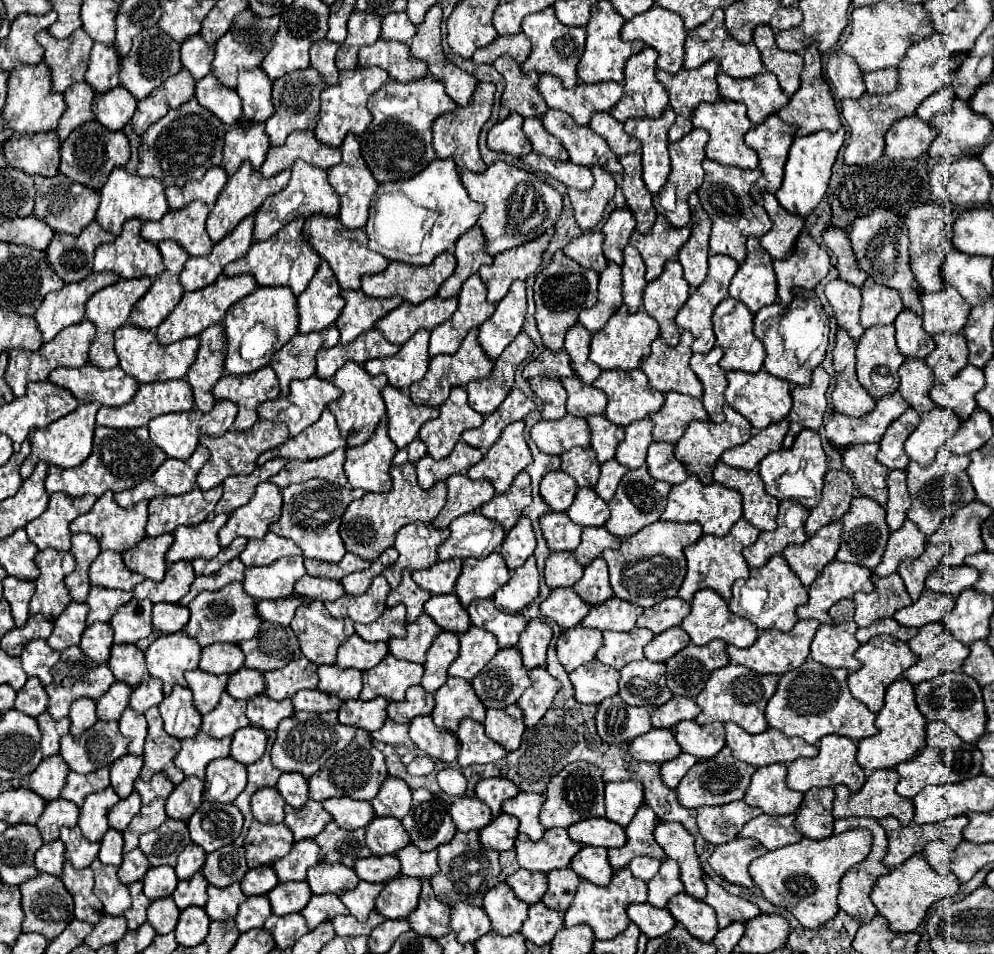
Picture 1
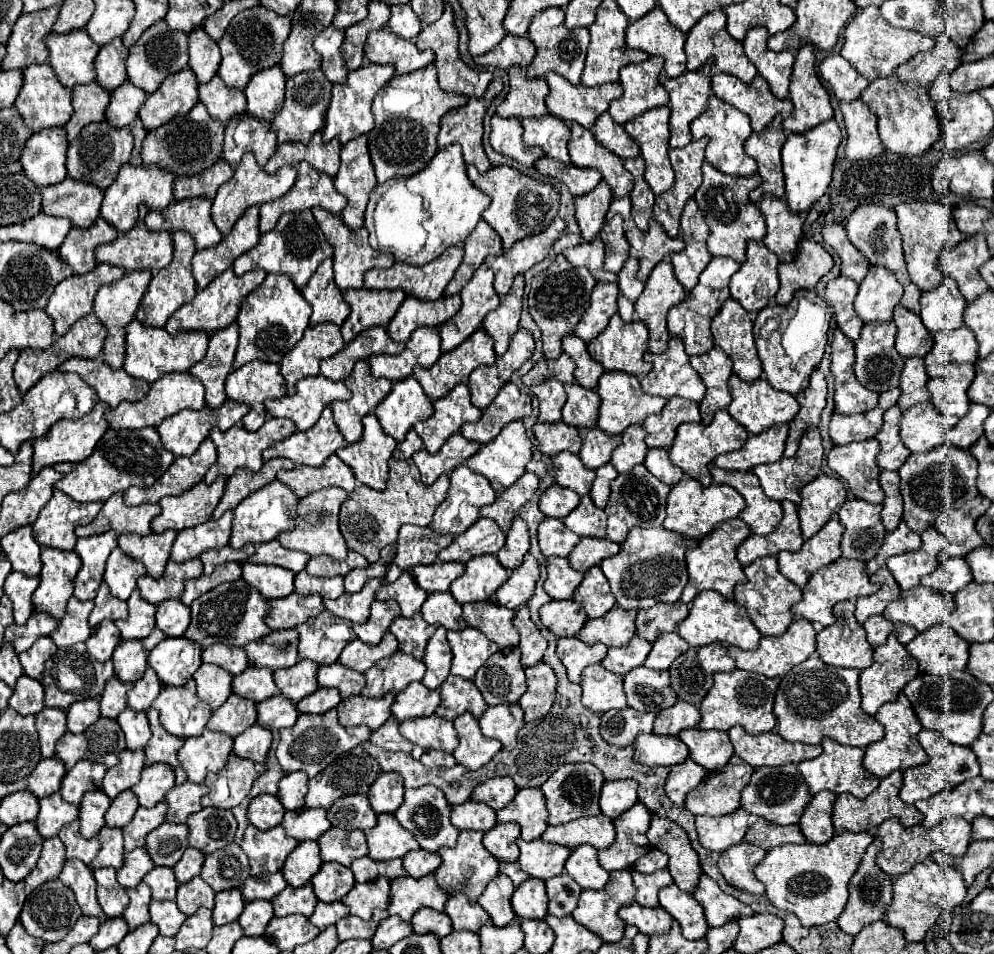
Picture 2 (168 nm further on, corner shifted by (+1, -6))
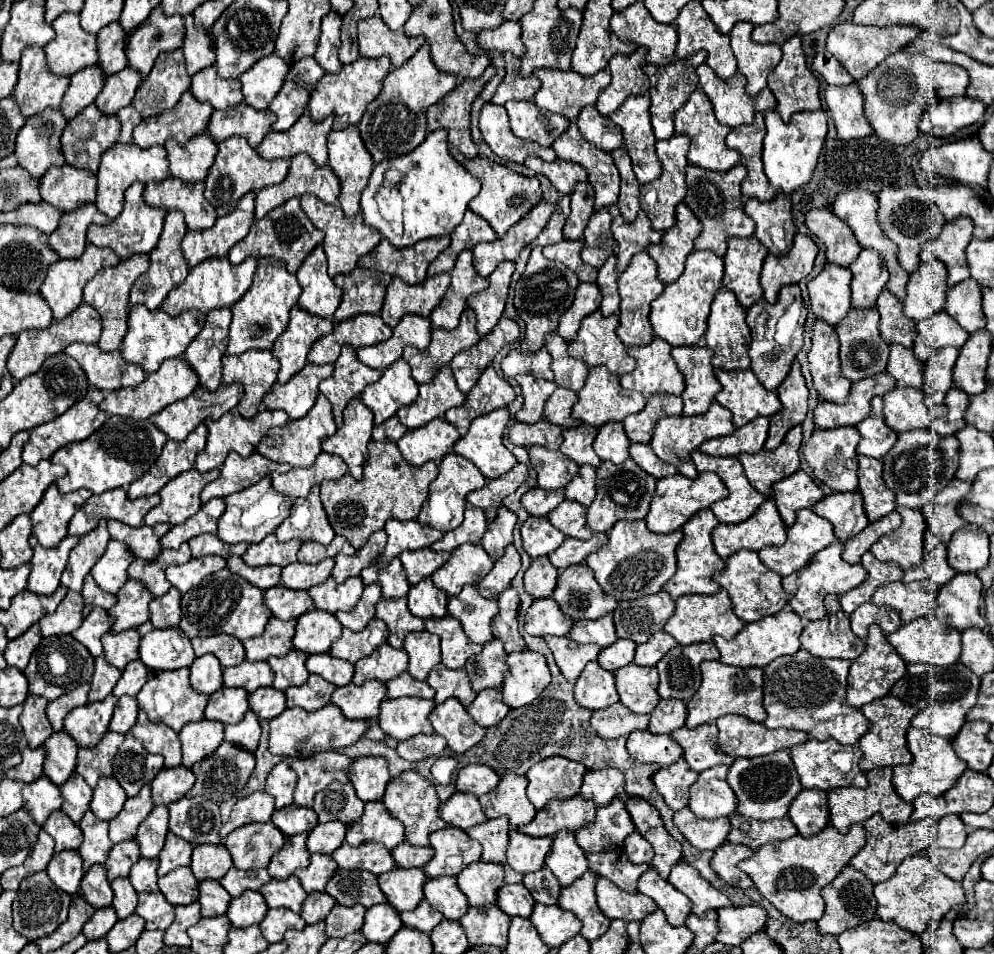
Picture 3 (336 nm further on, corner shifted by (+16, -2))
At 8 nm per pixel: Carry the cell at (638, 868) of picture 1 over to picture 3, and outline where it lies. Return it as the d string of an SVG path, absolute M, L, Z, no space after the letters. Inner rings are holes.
M634 831L626 837L624 851L632 863L650 863L654 857L650 843L640 835L640 831Z

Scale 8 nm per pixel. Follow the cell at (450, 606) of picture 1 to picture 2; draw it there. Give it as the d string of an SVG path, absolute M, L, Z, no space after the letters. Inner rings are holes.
M431 593L421 607L421 615L427 623L443 625L451 631L461 631L467 623L461 617L461 605L455 603L455 597L447 593Z

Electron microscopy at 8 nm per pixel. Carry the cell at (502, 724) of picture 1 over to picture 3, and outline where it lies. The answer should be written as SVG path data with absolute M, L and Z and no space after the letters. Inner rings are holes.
M484 689L476 695L476 699L472 701L472 705L466 707L468 713L474 717L474 721L482 727L494 727L496 723L500 723L506 713L510 711L510 707L502 701L500 689Z

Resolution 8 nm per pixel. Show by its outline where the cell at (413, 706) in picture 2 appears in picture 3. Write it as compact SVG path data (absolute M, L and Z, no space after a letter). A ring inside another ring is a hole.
M408 671L400 673L398 677L390 679L386 683L388 687L388 697L398 699L398 697L424 697L424 699L434 699L434 691L426 681L414 679Z

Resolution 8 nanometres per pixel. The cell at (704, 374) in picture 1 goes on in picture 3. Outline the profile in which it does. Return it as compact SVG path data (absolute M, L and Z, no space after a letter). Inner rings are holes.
M690 345L690 347L674 347L672 357L684 375L686 389L680 395L684 403L684 415L698 415L708 411L714 395L720 391L720 383L712 371L712 351L708 347Z

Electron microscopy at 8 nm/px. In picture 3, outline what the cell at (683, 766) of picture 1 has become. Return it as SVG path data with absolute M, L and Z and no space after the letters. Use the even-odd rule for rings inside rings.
M678 759L674 765L664 767L654 775L654 785L668 803L668 807L678 811L688 805L688 791L696 777L698 773L692 771L684 759Z

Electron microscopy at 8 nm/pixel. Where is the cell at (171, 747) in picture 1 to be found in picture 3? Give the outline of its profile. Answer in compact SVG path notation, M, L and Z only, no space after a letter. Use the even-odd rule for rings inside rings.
M144 711L138 715L138 723L132 727L132 733L144 743L150 753L158 753L166 759L166 767L176 767L182 761L180 741L176 731L164 723L152 723Z

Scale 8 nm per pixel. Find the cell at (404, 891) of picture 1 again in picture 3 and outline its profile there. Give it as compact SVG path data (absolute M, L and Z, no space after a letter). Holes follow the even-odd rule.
M392 869L378 877L380 889L384 891L388 903L398 911L412 911L422 899L422 887L426 883L426 873L422 869Z

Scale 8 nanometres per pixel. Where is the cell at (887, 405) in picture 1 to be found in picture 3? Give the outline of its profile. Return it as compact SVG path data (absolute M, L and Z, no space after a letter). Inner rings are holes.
M888 373L860 379L860 381L852 383L852 389L850 389L846 403L820 401L814 409L814 423L818 429L856 425L856 423L860 423L860 419L868 417L870 399L880 397L886 391L892 391L894 387L896 387L896 383Z

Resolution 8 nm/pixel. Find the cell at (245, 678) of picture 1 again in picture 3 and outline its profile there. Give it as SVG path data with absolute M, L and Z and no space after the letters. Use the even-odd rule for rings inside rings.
M242 661L240 665L224 669L224 687L244 687L246 691L256 691L258 687L272 685L274 671L266 661Z

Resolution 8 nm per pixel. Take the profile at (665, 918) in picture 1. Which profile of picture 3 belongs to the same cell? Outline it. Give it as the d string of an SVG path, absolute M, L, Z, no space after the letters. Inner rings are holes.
M604 877L596 881L596 897L600 911L608 919L622 919L626 923L642 921L646 915L656 911L656 903L650 897L642 893L624 893Z

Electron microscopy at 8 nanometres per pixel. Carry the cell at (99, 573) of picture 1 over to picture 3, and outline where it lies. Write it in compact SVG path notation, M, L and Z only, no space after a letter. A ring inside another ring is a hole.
M110 539L106 553L98 559L98 563L92 567L90 573L104 591L116 593L126 583L128 579L126 569L132 561L134 555L122 541Z

